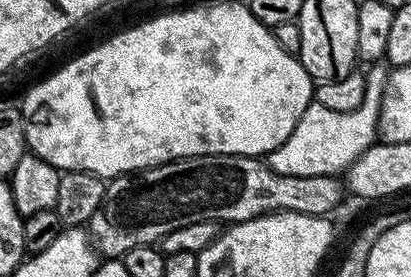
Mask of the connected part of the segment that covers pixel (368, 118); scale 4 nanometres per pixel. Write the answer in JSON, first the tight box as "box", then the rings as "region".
{"box":[269,63,389,175],"region":[[[383,63],[372,64],[370,69],[371,74],[367,77],[367,90],[363,93],[363,102],[356,109],[347,109],[342,113],[339,109],[330,109],[329,106],[322,105],[319,99],[312,100],[311,106],[301,115],[297,127],[293,127],[289,139],[285,139],[285,143],[281,143],[281,147],[277,147],[270,153],[269,164],[273,171],[277,171],[281,175],[339,175],[347,170],[367,148],[376,144],[381,99],[383,90],[387,87],[389,69]]]}

